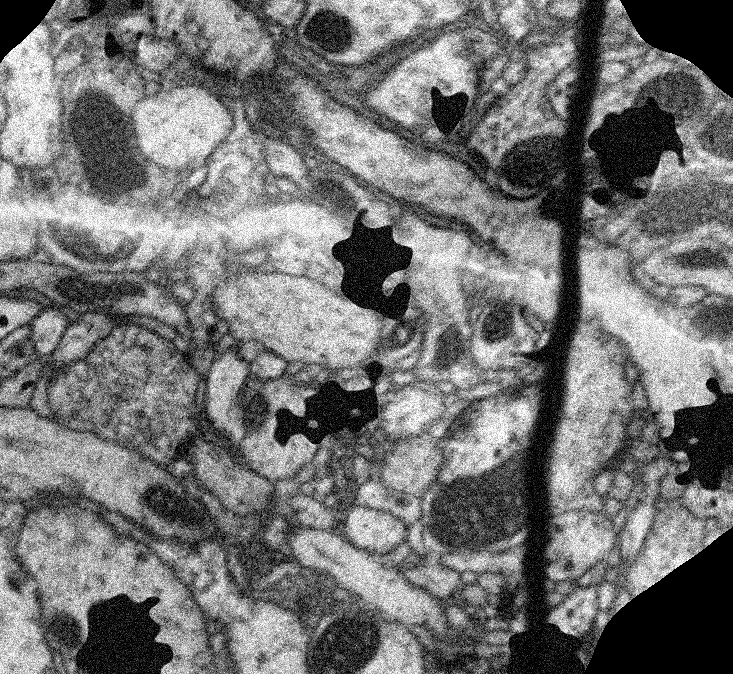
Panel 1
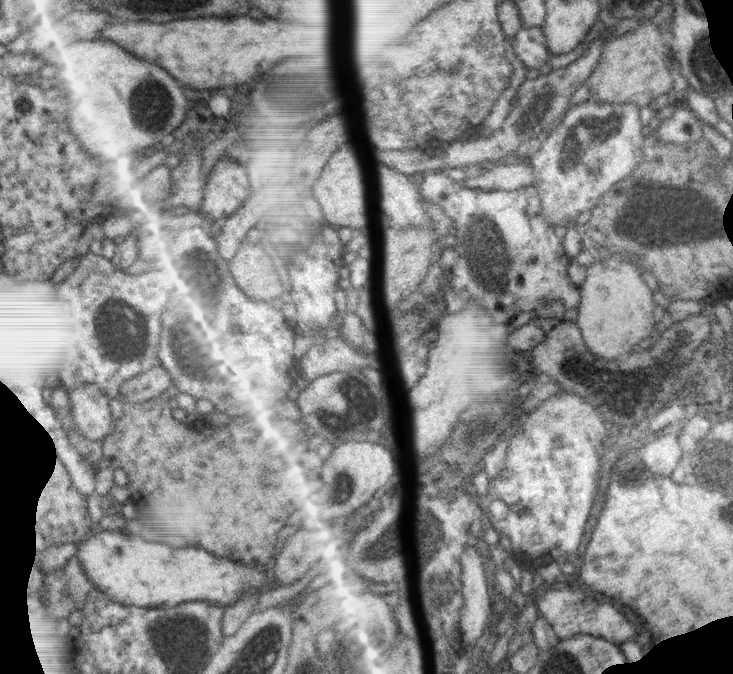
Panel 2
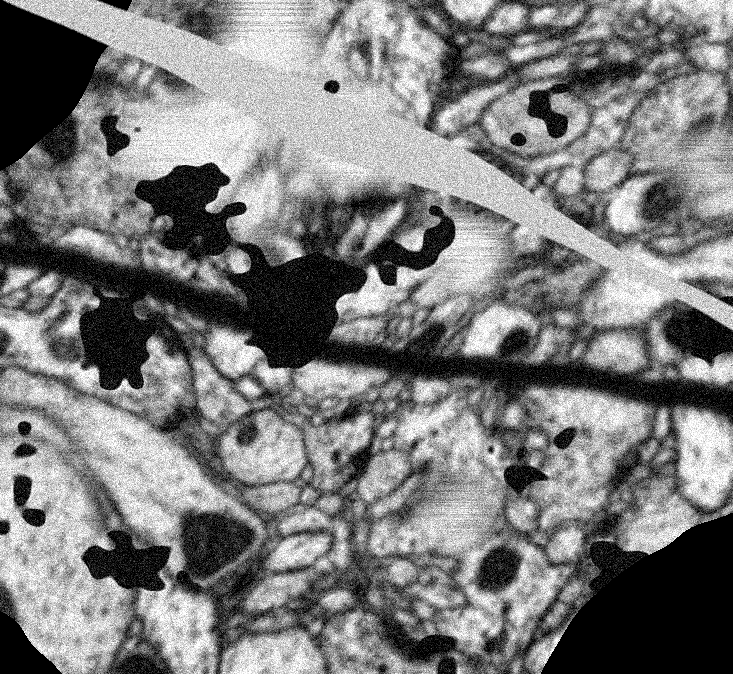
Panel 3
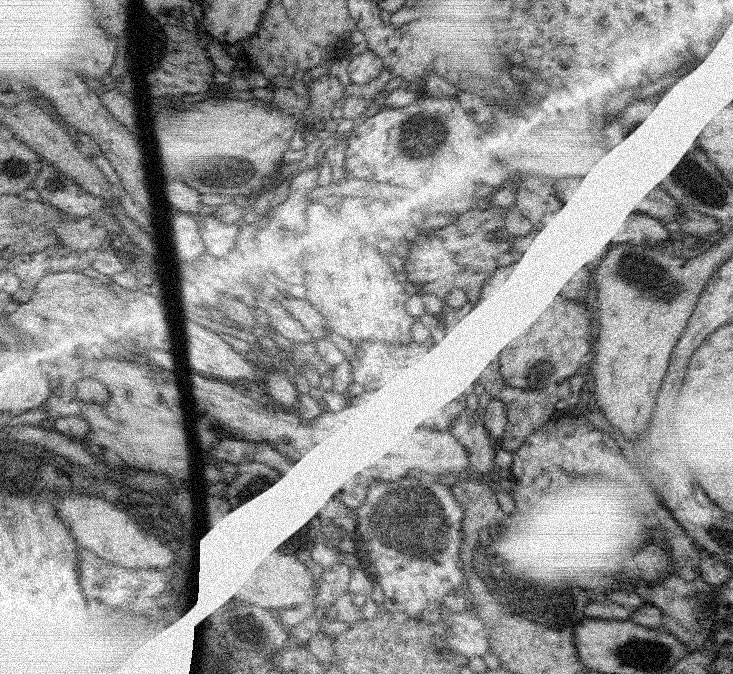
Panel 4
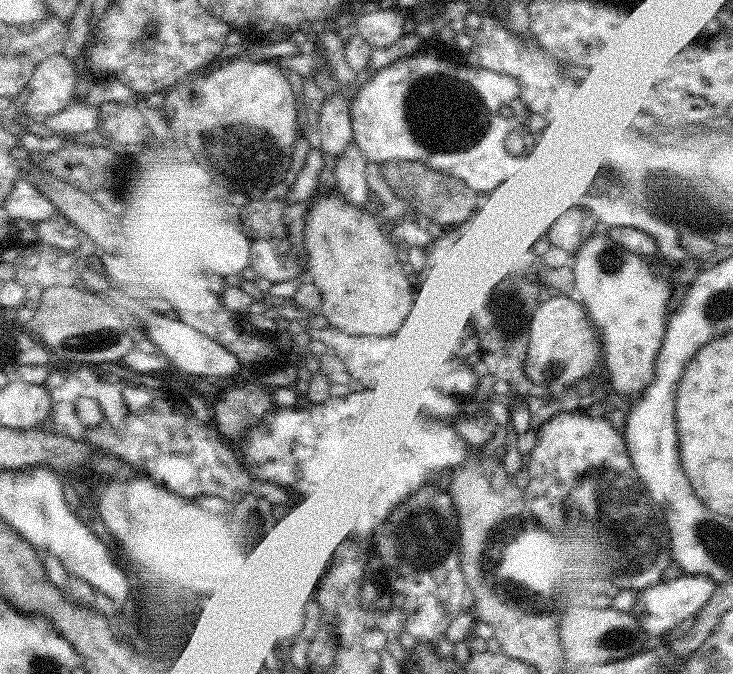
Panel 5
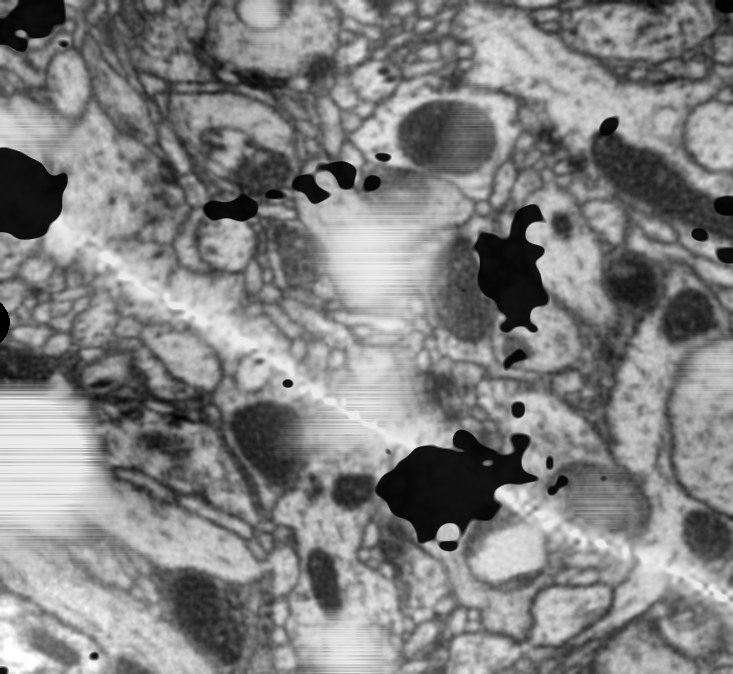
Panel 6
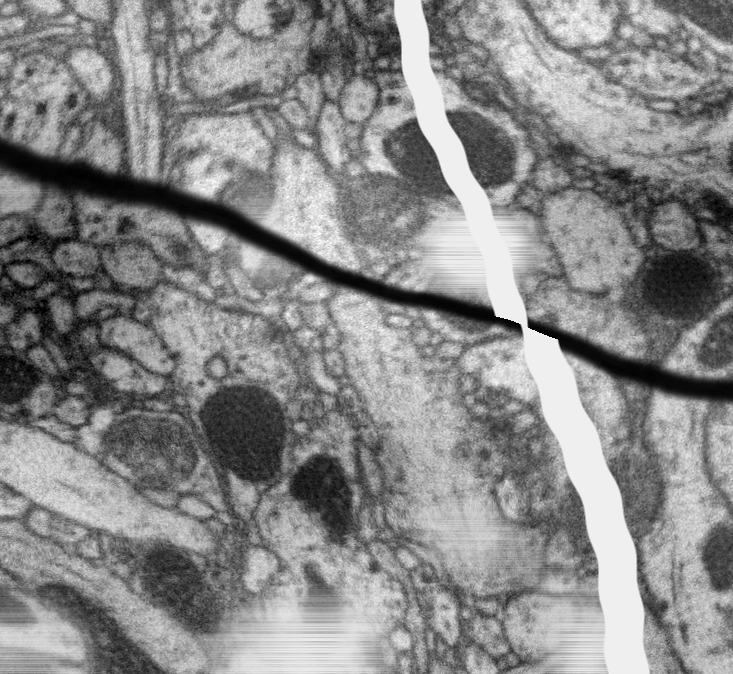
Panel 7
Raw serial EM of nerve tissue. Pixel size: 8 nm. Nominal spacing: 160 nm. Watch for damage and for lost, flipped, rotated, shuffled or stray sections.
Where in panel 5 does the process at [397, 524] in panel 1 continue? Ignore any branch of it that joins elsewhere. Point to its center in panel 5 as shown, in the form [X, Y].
[634, 241]

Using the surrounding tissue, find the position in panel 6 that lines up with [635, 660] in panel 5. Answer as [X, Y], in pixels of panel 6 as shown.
[621, 635]

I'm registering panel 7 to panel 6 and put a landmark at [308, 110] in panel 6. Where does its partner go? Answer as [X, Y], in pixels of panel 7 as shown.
[298, 121]

